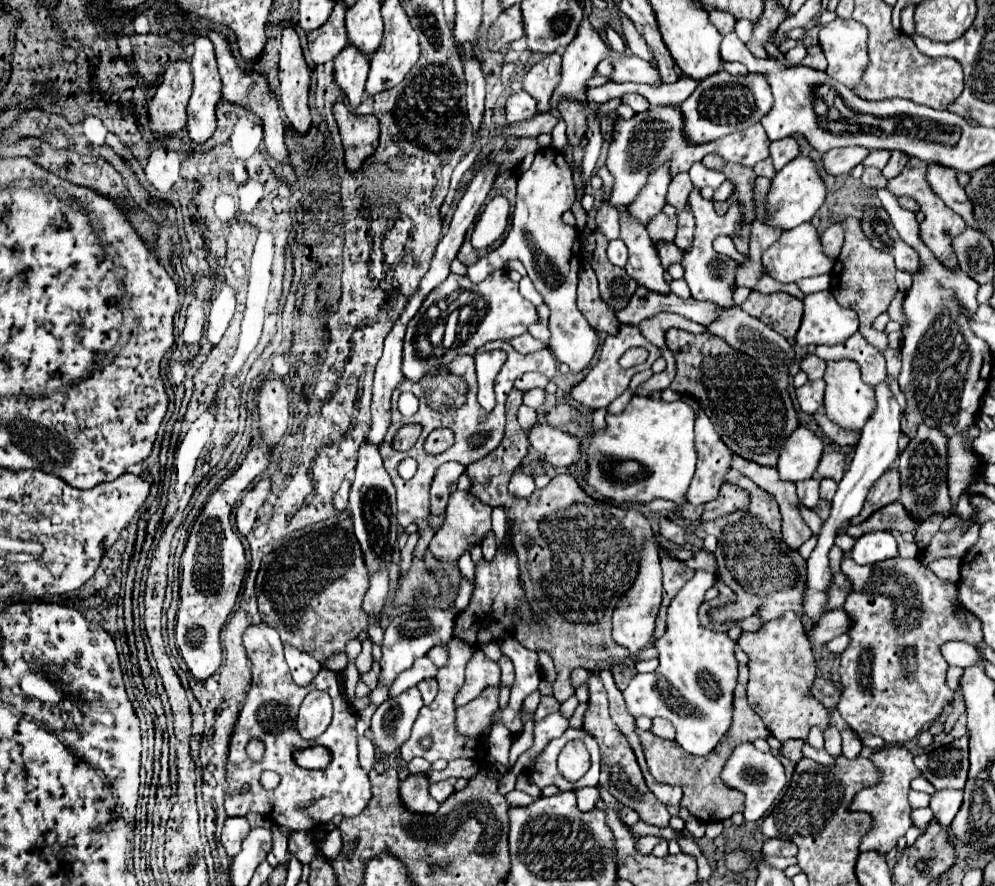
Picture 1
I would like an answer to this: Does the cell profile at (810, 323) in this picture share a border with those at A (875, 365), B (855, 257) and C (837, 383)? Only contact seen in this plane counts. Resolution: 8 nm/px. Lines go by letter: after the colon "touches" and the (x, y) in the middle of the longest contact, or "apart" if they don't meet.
A: touches (837, 342)
B: touches (845, 307)
C: apart

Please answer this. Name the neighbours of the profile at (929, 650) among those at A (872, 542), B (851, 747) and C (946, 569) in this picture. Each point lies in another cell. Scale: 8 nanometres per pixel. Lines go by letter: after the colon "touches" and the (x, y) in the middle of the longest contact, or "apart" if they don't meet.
A: touches (870, 563)
B: touches (854, 731)
C: touches (939, 577)

